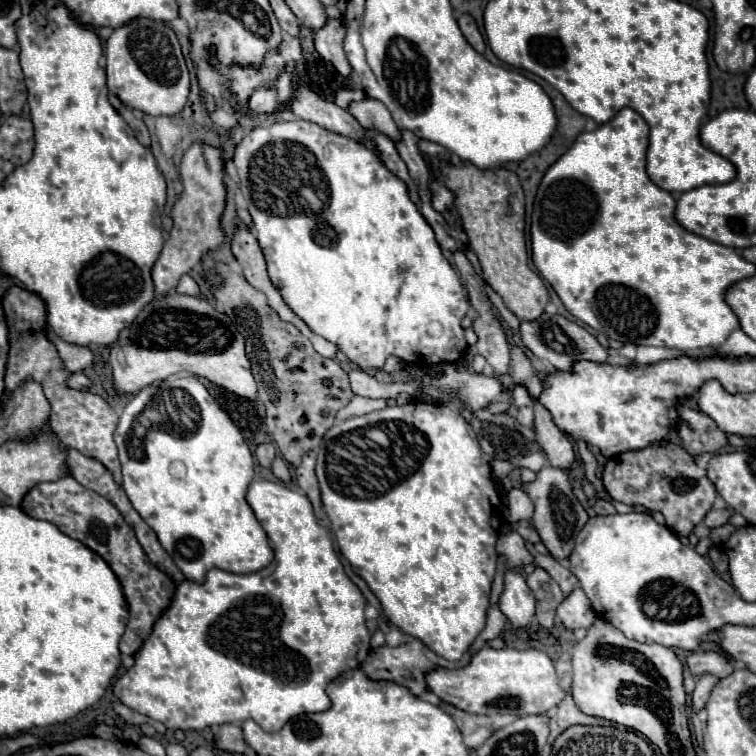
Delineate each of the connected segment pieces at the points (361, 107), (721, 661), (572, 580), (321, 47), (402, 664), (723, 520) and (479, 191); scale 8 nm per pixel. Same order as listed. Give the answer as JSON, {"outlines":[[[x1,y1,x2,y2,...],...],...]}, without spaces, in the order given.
{"outlines":[[[365,98,365,100,361,100,361,102,353,102,353,104,349,106,349,112,359,120,359,124,361,124,363,128,379,130,381,134,389,136,393,142,399,142,401,132,399,132,397,124,393,122,389,110,387,110,379,100]],[[699,650,699,652,689,654,687,664,689,664,691,674,713,674,717,678,725,678,735,670,731,660,725,654,707,652,707,650]],[[535,554,535,566,543,568,543,570,561,586,563,594,571,594,571,590,573,590,575,584,577,584,577,578,571,574,571,570,569,570,565,564,561,564,561,562,557,562,555,558,551,558,551,556]],[[329,20,325,28,313,34,315,48,323,60,331,62,341,76,351,76,353,68,345,56,343,40,345,40,345,24,341,20]],[[411,640,395,648,381,646,371,650,361,668,371,680,391,680,407,686,415,696,423,696,429,692,425,674,439,666,423,654,423,644,419,640]],[[711,510,711,512,705,516,705,524,707,524,709,528,723,526,723,524,727,524,727,520,729,520,729,514,725,514,725,512,721,512,721,510]],[[465,164,463,168,459,166,441,166,441,178,443,184,455,192,455,210,461,218,461,226,469,238,469,248,477,254,483,276,487,284,503,298,507,308,519,318,533,322,545,312,545,306,549,304,549,292,543,284,543,280,529,268,527,260,527,244,525,244,525,196,521,190,521,182,515,172,509,172,505,168,491,168,491,170,479,170,473,164]]]}

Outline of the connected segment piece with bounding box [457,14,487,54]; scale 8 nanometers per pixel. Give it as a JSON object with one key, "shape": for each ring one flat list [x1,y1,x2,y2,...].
{"shape":[[461,14,457,22,459,22,459,28,461,28,465,40,467,40,479,54,483,54,487,46,485,46,485,40,483,40,483,36,481,36,475,20,471,18,471,14]]}

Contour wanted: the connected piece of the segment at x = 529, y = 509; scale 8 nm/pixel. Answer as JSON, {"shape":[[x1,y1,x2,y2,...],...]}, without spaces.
{"shape":[[521,488,509,490,509,522,515,524,523,518,533,516,533,502]]}

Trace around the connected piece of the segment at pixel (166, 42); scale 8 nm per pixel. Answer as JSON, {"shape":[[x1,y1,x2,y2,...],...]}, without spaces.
{"shape":[[135,18,113,30,105,44,107,86,119,100,149,116,173,116,183,110,191,80,175,32,157,20]]}

